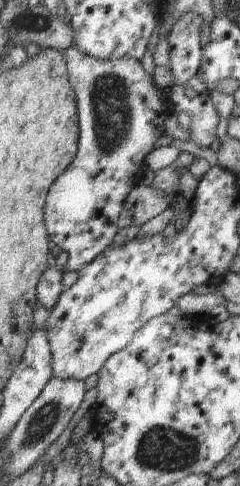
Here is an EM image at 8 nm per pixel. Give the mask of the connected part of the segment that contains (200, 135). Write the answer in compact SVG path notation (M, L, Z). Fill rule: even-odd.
M180 86L170 87L167 93L173 111L186 113L192 120L189 141L201 147L210 148L210 145L217 139L217 127L220 121L210 94L204 92L190 99L185 96L185 90Z

